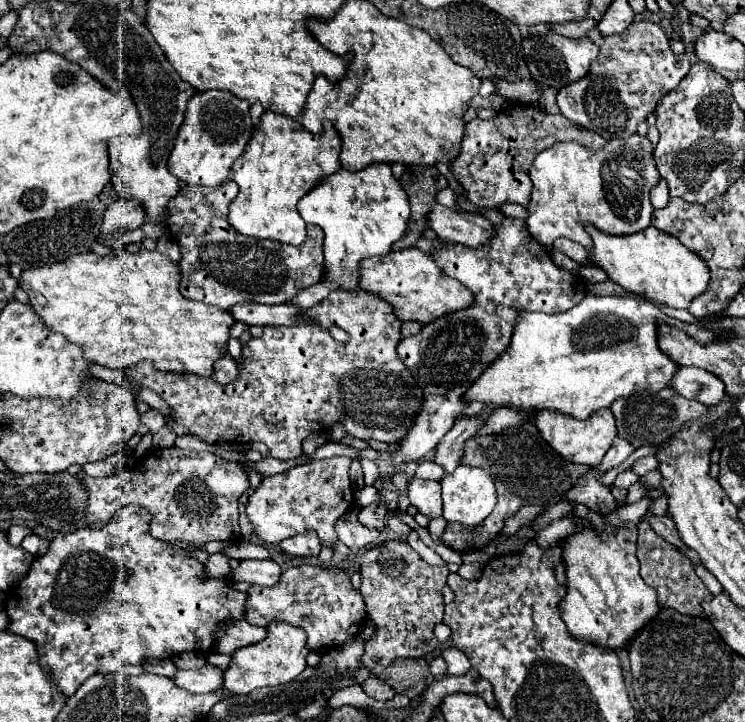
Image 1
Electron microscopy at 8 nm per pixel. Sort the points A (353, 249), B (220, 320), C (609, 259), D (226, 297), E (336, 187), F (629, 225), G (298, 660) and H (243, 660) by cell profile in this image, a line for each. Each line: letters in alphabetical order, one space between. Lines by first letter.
A E
B
C
D
F
G H

